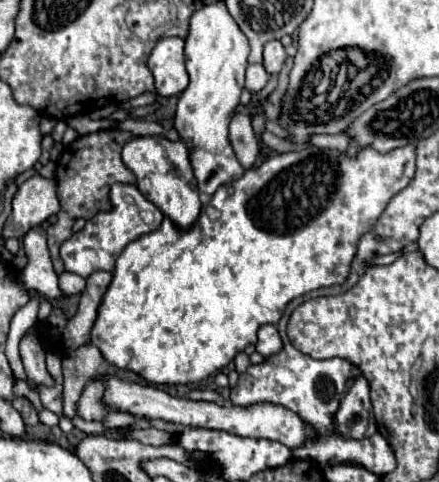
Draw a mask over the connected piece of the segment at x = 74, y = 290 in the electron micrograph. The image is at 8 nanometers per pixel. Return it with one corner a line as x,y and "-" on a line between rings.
64,271
61,276
58,277
59,288
63,290
65,296
75,296
75,294
81,294
87,286
85,278
77,276
77,274
71,274
71,272

